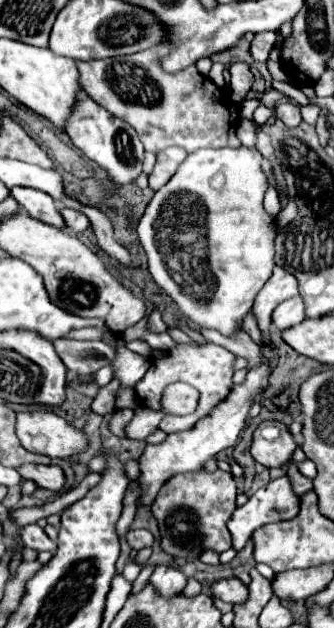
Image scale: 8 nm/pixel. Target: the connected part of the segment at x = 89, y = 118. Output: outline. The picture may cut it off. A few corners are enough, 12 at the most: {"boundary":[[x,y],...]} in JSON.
{"boundary":[[85,91],[65,133],[87,159],[125,185],[143,171],[129,123]]}

